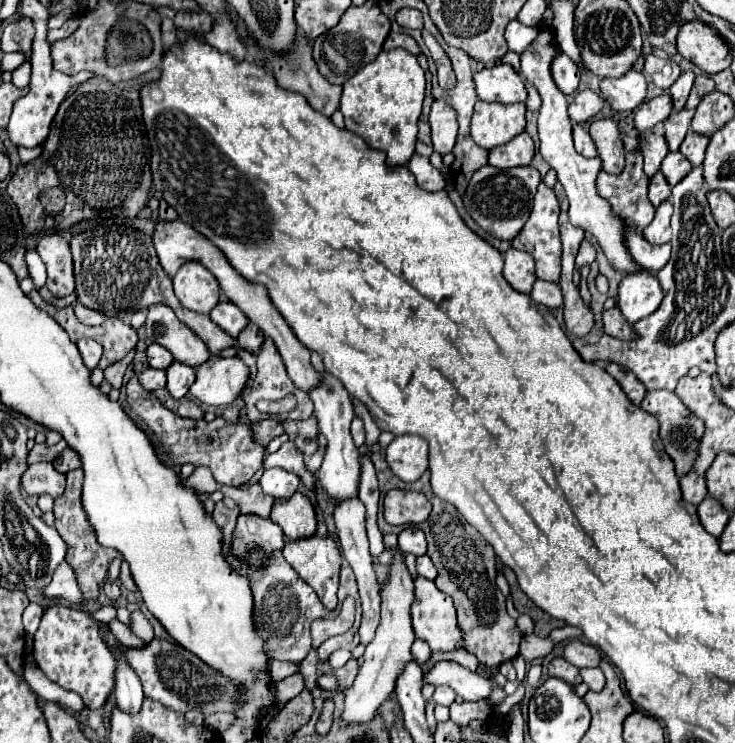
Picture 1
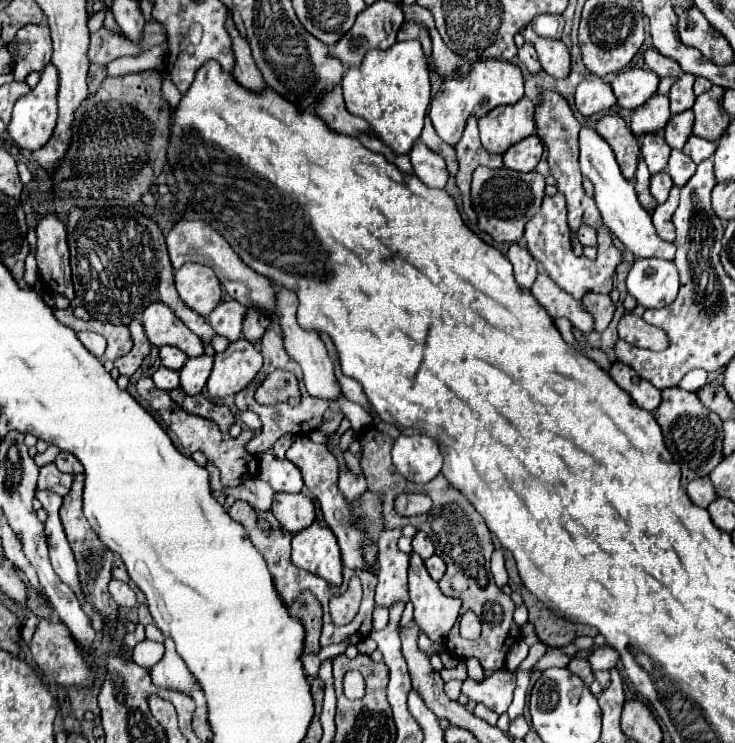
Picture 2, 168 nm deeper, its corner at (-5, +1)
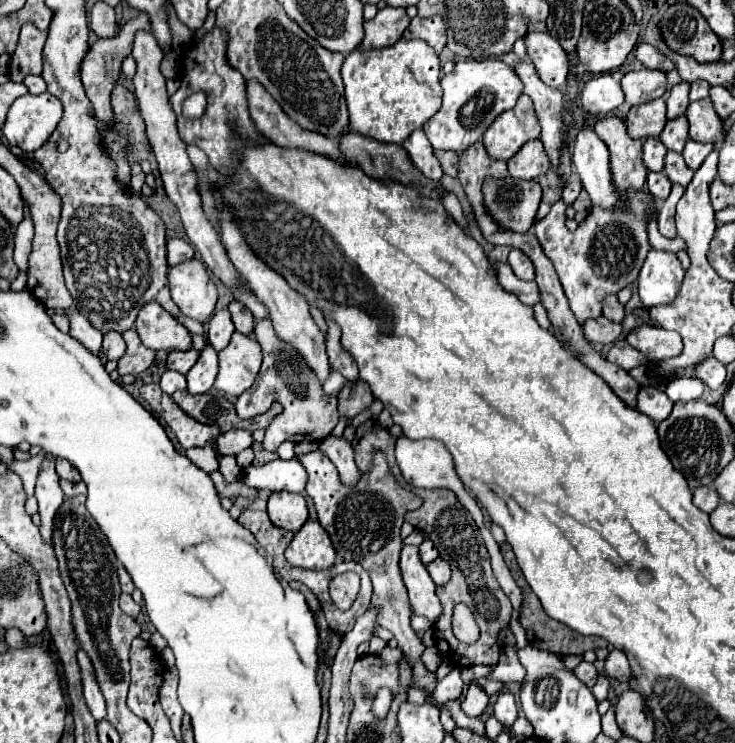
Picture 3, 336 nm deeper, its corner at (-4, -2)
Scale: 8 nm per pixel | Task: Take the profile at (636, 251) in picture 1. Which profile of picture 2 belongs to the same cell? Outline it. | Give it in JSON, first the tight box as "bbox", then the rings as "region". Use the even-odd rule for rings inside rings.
{"bbox":[579,127,675,261],"region":[[[581,127],[579,151],[581,151],[581,155],[579,155],[581,173],[583,173],[583,177],[589,177],[595,185],[595,203],[601,211],[603,225],[619,237],[619,241],[625,245],[627,251],[633,253],[635,259],[659,257],[659,259],[673,261],[675,259],[675,243],[659,239],[659,235],[655,233],[655,227],[651,223],[651,215],[641,207],[639,199],[637,199],[635,187],[631,185],[631,181],[627,181],[621,175],[611,147],[601,139],[601,135],[595,129]]]}

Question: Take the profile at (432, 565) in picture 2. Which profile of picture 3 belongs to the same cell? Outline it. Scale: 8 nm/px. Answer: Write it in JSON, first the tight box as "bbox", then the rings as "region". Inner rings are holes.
{"bbox":[428,558,450,586],"region":[[[436,558],[434,562],[430,562],[428,572],[430,572],[436,586],[444,586],[450,580],[450,566],[442,558]]]}

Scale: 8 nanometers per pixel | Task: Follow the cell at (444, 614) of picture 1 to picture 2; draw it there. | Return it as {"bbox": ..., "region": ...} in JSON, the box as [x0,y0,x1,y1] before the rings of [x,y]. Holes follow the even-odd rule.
{"bbox":[409,553,461,641],"region":[[[411,553],[409,567],[409,599],[415,607],[415,623],[433,641],[443,641],[453,629],[461,603],[455,597],[443,595],[423,565],[423,559]]]}

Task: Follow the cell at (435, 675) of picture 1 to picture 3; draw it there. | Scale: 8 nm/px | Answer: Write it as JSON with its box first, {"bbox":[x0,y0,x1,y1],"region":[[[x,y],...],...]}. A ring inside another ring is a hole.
{"bbox":[494,692,518,726],"region":[[[500,692],[498,694],[498,700],[494,704],[494,716],[498,718],[498,722],[502,722],[506,726],[512,726],[516,722],[518,708],[516,708],[514,696],[510,692]]]}

